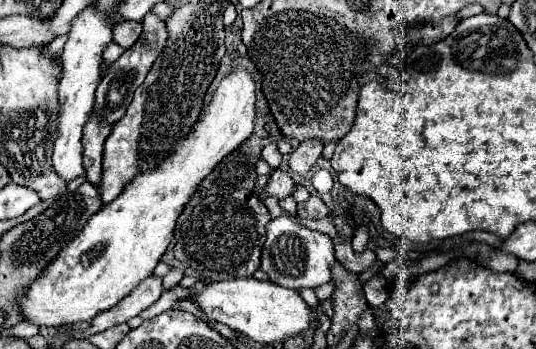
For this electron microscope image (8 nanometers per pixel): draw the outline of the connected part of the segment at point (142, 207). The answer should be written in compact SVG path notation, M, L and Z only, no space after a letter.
M245 69L233 71L229 77L221 81L213 99L201 119L195 123L191 133L175 147L175 151L151 173L137 175L125 191L111 203L103 205L79 231L79 235L67 243L59 255L45 267L41 277L21 289L17 293L17 309L21 317L37 327L61 327L73 325L79 321L91 321L101 311L115 307L123 297L127 297L143 279L153 275L155 265L161 261L167 245L173 239L173 229L177 223L179 213L195 193L197 185L203 177L207 177L215 165L233 149L237 149L251 133L253 133L253 119L255 119L255 83Z

